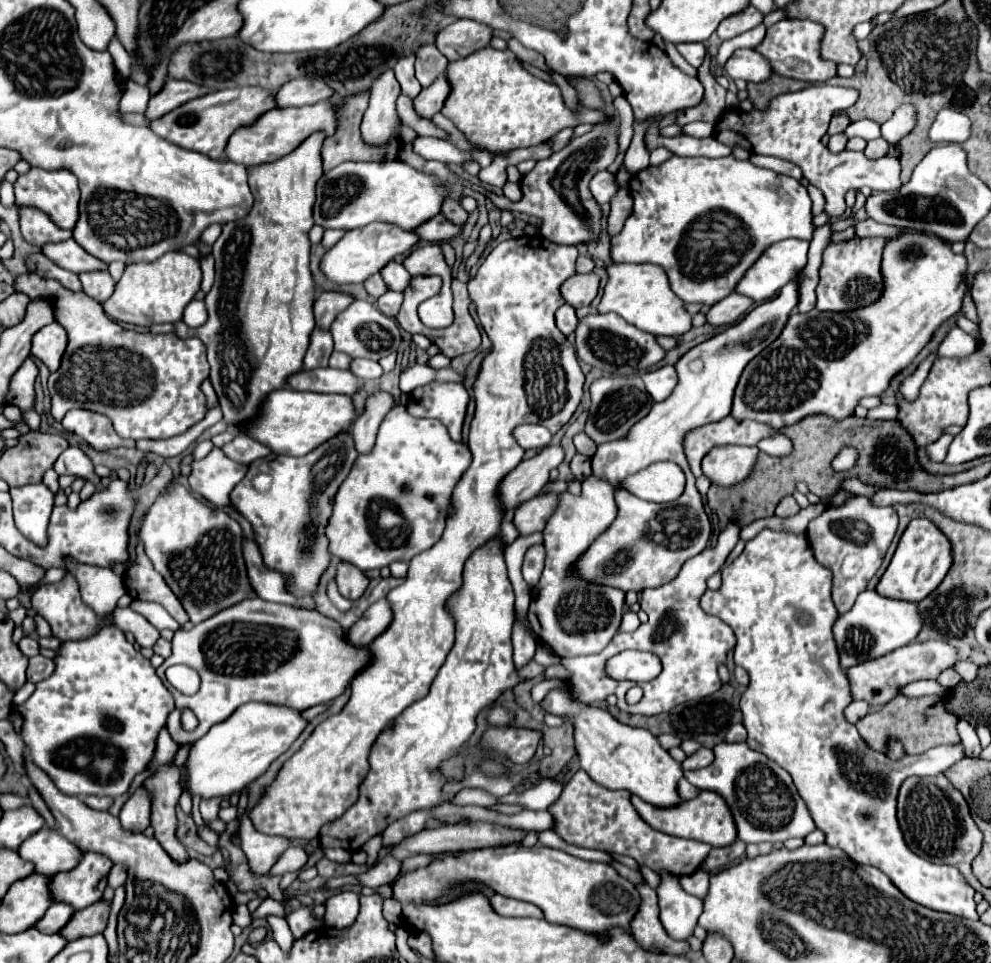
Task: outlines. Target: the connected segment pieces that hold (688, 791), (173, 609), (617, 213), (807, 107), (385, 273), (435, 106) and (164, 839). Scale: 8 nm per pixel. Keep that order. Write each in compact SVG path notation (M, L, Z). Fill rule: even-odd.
M686 777L680 779L680 783L678 783L678 795L680 795L680 799L692 799L692 797L696 797L698 793L700 793L700 789L696 789L694 785L690 785L690 783L686 781Z
M144 545L136 547L136 561L126 571L126 587L132 597L160 603L180 625L188 621L186 611L182 609L180 601L174 597L170 587L166 585L164 577L150 565L144 553Z
M626 187L620 189L614 195L614 199L612 199L610 205L612 205L612 209L610 209L610 215L608 215L608 233L614 235L614 233L622 231L624 221L632 213L632 195L630 195L630 191Z
M810 85L798 93L784 93L770 101L768 111L752 111L744 113L740 109L728 109L720 123L716 123L716 139L734 147L742 145L750 153L772 155L786 161L796 163L804 177L818 187L826 197L826 213L830 217L840 217L846 209L844 195L848 189L868 185L872 191L896 191L900 189L900 161L894 157L868 159L864 153L830 153L828 147L821 142L827 133L832 113L844 107L854 105L858 99L856 89L846 87L830 87L830 85Z
M390 261L390 265L384 265L380 275L386 281L388 289L392 289L392 291L402 291L410 281L410 273L398 261Z
M444 77L436 79L430 87L422 89L418 93L418 97L414 99L414 109L416 109L418 117L432 121L432 117L442 109L448 93L450 93L450 85Z
M160 729L158 733L158 739L156 739L156 751L154 751L154 757L148 765L148 769L152 771L152 775L144 781L144 789L150 793L150 799L152 799L152 811L150 811L150 825L154 829L154 837L160 841L160 845L176 859L176 861L186 861L188 859L188 853L184 849L184 845L176 839L176 805L178 805L178 799L180 799L180 769L176 767L174 759L176 759L176 753L178 753L178 743L172 741L168 729Z

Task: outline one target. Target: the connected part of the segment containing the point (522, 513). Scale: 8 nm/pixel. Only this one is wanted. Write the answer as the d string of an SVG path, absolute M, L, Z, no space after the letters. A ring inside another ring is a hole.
M546 493L530 499L526 505L518 507L514 513L514 525L520 537L538 533L544 529L548 517L556 507L556 493Z

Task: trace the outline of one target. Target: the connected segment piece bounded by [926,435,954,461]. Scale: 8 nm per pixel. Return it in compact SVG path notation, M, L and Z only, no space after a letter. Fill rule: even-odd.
M942 435L938 441L934 441L932 445L928 445L926 449L928 449L930 459L932 459L932 461L944 461L946 449L950 447L950 441L952 441L952 439L954 439L952 435Z

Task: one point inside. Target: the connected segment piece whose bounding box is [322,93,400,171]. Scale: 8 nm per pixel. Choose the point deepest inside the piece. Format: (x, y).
(346, 145)

